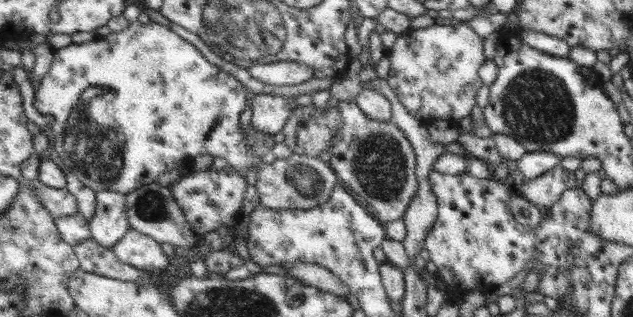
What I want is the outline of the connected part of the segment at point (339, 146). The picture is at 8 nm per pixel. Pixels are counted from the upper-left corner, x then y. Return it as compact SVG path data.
M356 100L338 101L336 104L342 113L343 121L340 122L342 126L340 126L339 135L336 136L335 146L327 158L336 173L339 174L339 179L349 191L355 193L374 211L380 221L388 224L404 220L407 211L411 208L412 201L422 189L417 173L419 158L411 138L396 123L376 121L376 119L368 117Z

